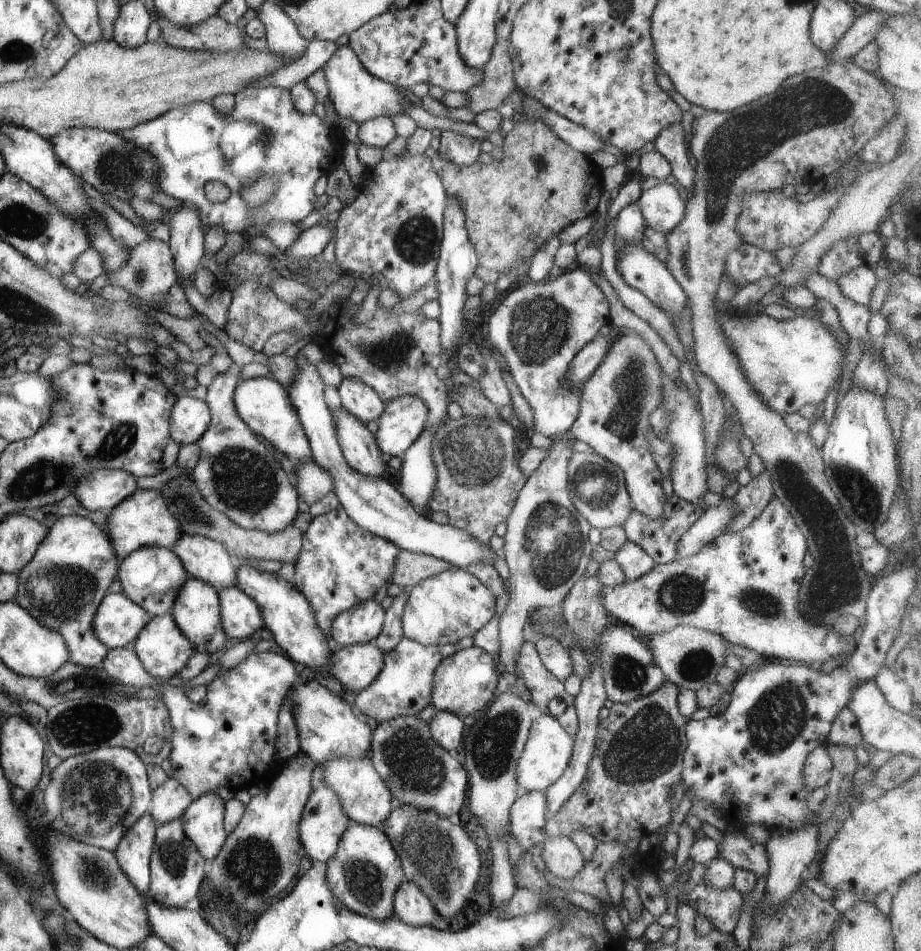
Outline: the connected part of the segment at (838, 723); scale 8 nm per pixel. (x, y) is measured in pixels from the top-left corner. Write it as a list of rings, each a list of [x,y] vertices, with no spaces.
[[[847,706],[842,708],[832,722],[826,745],[856,748],[862,742],[862,730],[856,715]]]

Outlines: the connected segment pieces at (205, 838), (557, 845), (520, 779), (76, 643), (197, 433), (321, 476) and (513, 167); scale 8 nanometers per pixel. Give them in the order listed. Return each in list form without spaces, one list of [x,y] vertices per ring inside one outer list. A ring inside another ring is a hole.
[[[215,791],[193,799],[181,816],[184,834],[205,859],[213,859],[226,840],[224,813],[225,802]]]
[[[548,837],[542,847],[541,856],[552,875],[570,880],[584,868],[586,860],[570,837]]]
[[[551,714],[536,718],[517,764],[517,784],[521,791],[546,790],[566,770],[574,748],[574,738]]]
[[[80,515],[64,516],[49,528],[46,538],[42,540],[42,550],[38,550],[38,558],[34,558],[34,562],[30,562],[30,566],[26,566],[22,574],[17,574],[20,584],[18,584],[18,593],[14,601],[29,610],[29,613],[34,615],[42,626],[56,630],[64,638],[70,650],[70,661],[88,668],[99,667],[109,648],[96,638],[92,630],[92,622],[94,622],[94,614],[100,602],[106,596],[108,587],[117,580],[118,566],[116,552],[110,544],[106,529],[100,530],[98,524]]]
[[[183,394],[169,418],[170,440],[181,445],[196,442],[208,430],[211,418],[206,401]]]
[[[311,455],[310,460],[300,462],[294,470],[294,478],[296,478],[296,490],[299,500],[306,502],[308,505],[322,500],[328,492],[334,488],[334,480],[332,476],[318,466]]]
[[[519,118],[514,128],[504,136],[503,152],[502,160],[493,160],[490,164],[476,161],[470,166],[448,162],[438,153],[431,158],[448,198],[458,200],[466,214],[467,232],[478,257],[474,276],[482,279],[485,284],[495,284],[498,278],[509,273],[519,260],[532,258],[542,244],[558,235],[563,228],[595,213],[604,186],[602,169],[592,163],[587,155],[560,140],[540,118],[534,118],[532,122]]]

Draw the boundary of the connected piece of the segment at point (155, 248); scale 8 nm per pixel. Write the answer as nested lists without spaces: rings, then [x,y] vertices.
[[[149,238],[134,246],[128,254],[128,260],[122,262],[122,266],[116,272],[108,274],[107,280],[111,286],[122,287],[132,296],[150,302],[152,299],[157,301],[161,296],[168,294],[178,277],[174,255],[168,243]]]

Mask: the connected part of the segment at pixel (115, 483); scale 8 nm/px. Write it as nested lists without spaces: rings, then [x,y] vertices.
[[[102,468],[84,476],[74,494],[84,508],[108,513],[126,496],[134,494],[137,482],[137,477],[125,470]]]

